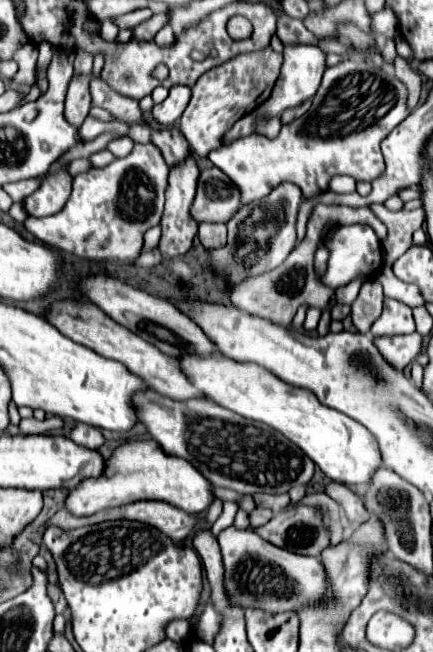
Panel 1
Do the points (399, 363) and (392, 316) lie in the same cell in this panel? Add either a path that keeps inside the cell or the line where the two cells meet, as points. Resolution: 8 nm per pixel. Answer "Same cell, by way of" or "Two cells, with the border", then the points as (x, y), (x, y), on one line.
Two cells, with the border (372, 338), (382, 336), (406, 335), (416, 332)

